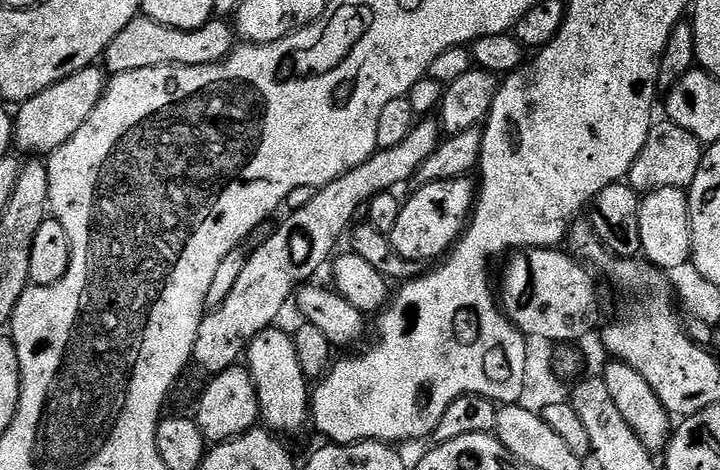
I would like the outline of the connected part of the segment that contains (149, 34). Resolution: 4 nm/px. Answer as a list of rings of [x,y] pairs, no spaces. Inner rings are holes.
[[[138,15],[110,42],[102,57],[102,64],[109,73],[133,72],[139,68],[153,68],[163,64],[185,64],[202,66],[219,64],[225,60],[232,49],[237,47],[238,37],[233,25],[224,18],[213,18],[207,24],[194,30],[178,30],[165,24],[154,22],[146,15]]]

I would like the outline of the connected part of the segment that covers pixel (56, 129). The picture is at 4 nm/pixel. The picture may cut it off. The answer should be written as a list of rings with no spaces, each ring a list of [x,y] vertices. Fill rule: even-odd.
[[[103,67],[83,68],[66,78],[62,78],[54,86],[34,94],[34,98],[23,101],[19,105],[20,113],[14,116],[14,144],[28,154],[51,154],[58,150],[78,130],[82,130],[82,122],[90,118],[94,106],[104,97],[106,72]]]

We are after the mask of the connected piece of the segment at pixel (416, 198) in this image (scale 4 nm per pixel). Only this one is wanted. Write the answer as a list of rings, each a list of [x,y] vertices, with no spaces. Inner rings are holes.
[[[471,179],[443,180],[433,184],[422,184],[415,189],[409,200],[402,203],[402,214],[398,214],[398,222],[390,234],[392,248],[402,258],[425,262],[439,261],[448,255],[453,244],[460,239],[472,215],[478,191]]]

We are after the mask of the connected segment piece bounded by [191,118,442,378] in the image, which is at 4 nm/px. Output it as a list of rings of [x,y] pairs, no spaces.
[[[432,118],[421,119],[410,130],[406,142],[379,149],[369,160],[354,166],[354,170],[317,190],[306,206],[289,211],[289,216],[256,249],[251,249],[246,266],[226,300],[205,315],[198,326],[191,363],[197,364],[208,378],[227,368],[237,367],[253,338],[279,321],[276,319],[280,311],[287,304],[289,307],[296,289],[309,283],[315,277],[312,275],[333,259],[340,239],[343,236],[345,239],[346,233],[353,227],[352,215],[359,208],[361,211],[362,206],[378,194],[399,189],[399,184],[407,185],[418,166],[434,154],[441,139],[441,125]]]

